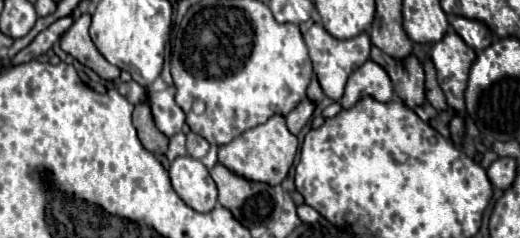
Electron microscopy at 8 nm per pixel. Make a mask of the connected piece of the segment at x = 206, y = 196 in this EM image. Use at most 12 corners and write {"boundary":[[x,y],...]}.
{"boundary":[[192,156],[170,164],[174,192],[196,212],[216,206],[216,184]]}

